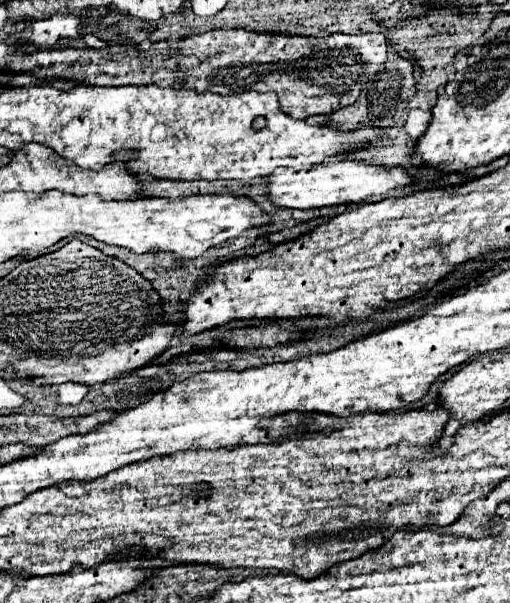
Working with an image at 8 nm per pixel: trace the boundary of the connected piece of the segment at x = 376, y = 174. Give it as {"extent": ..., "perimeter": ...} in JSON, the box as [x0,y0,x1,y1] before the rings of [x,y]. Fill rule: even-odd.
{"extent":[268,160,414,208],"perimeter":[[[332,160],[312,170],[276,170],[276,174],[268,176],[268,194],[274,206],[278,208],[322,208],[336,206],[344,202],[362,202],[368,196],[384,196],[390,190],[398,190],[410,186],[414,178],[402,166],[368,166],[362,162],[350,160]]]}

